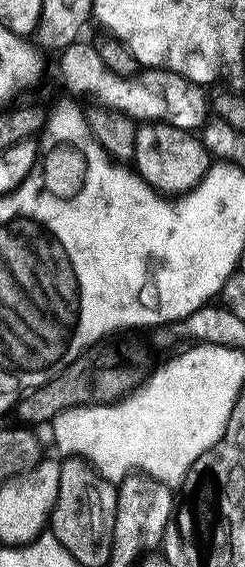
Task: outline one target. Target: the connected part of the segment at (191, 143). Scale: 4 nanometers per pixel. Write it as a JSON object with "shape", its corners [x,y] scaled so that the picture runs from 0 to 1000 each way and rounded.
{"shape":[[[682,213],[576,219],[555,235],[555,263],[539,282],[559,307],[633,337],[678,347],[739,347],[792,335],[808,321],[841,310],[865,275],[829,250],[788,242],[796,240],[771,229],[718,226]]]}

